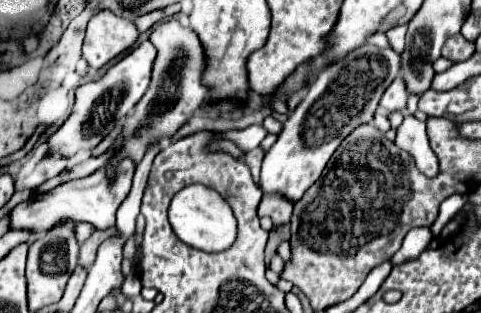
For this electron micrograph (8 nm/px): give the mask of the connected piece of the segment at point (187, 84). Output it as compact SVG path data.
M174 17L164 19L152 31L150 41L158 51L152 67L152 79L148 91L134 107L134 113L128 115L122 125L120 149L114 151L114 155L106 163L106 175L110 181L114 181L116 169L122 159L132 159L134 165L138 165L150 145L172 139L178 129L194 117L194 111L204 103L206 95L210 93L210 89L202 83L202 71L206 69L206 51L202 41L190 27L184 27Z

